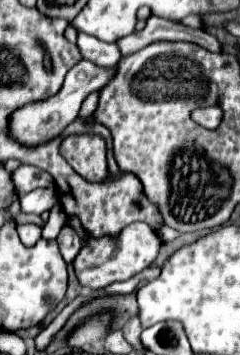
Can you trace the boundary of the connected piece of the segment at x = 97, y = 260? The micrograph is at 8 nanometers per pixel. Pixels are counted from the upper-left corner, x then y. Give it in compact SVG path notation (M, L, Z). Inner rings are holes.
M134 222L130 226L126 226L122 230L122 236L112 240L112 238L100 238L94 240L90 238L90 246L84 246L82 252L76 258L76 278L84 288L90 290L100 290L112 282L118 280L128 280L132 276L136 276L138 272L142 272L144 268L148 268L160 250L160 238L152 232L152 228L144 222Z

